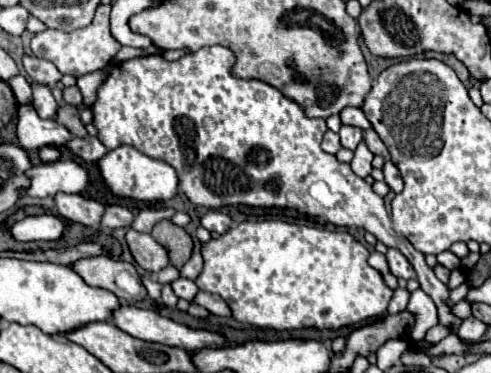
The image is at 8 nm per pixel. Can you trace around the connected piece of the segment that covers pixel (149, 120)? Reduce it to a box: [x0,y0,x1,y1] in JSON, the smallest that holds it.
[92,46,462,334]

